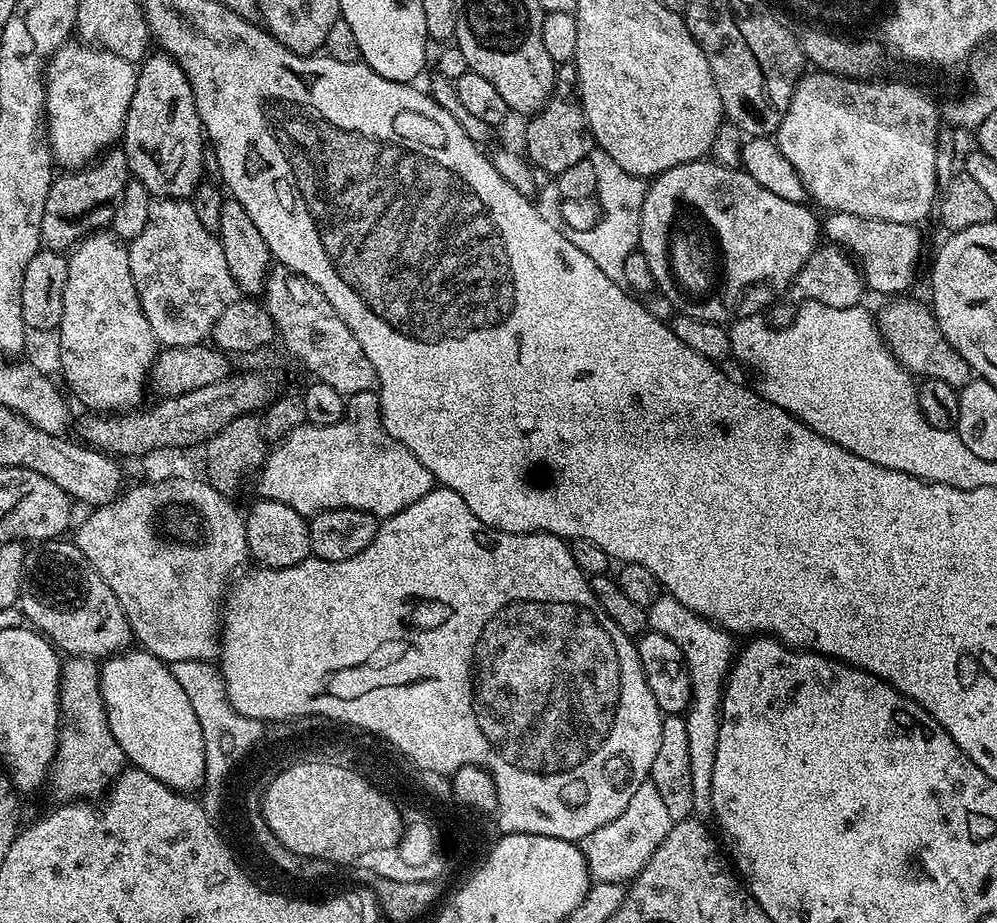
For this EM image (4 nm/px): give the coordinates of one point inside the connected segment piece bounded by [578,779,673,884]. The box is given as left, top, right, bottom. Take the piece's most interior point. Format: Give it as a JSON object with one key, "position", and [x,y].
{"position":[615,853]}

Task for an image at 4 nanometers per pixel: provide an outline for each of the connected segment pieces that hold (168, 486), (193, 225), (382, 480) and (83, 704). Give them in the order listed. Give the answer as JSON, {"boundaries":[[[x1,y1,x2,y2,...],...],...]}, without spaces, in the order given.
{"boundaries":[[[176,476,173,480,160,480,157,484,140,484,137,488,132,488,127,492,128,489,108,504,101,504,89,511,86,520,75,529,74,543,77,550,88,559,88,565,102,578,102,582,106,582,106,586,110,586,110,590,114,590,114,598,118,598,118,606,122,606,132,627,135,643,143,651,154,654,159,660,163,660,169,665,186,660,215,661,220,650,224,597,230,587,230,581,245,567,243,564,249,563,250,560,244,533,245,517,232,505,233,501,229,497,214,490,214,486,204,478,191,480,188,476]],[[153,199,146,226,142,226,142,232,130,241,127,249,130,274,134,278,146,322,150,322,150,330,154,330,156,335,157,345,173,348,205,343,211,337,214,322,222,318,222,310,241,299,240,287,230,274,230,266,226,266,226,254,220,245,220,237,198,222,191,199]],[[375,391,347,397,344,416,330,426,305,422,293,428,265,456,264,466,255,480,257,497,282,502,305,518,311,518,325,508,353,508,377,518,397,516,406,510,406,506,414,506,414,502,434,486,430,470,426,470,426,466,422,466,402,442,390,438,390,434,384,431,384,423,380,420,380,398]],[[92,658,65,659,60,666,60,722,56,758,50,771,53,794,60,802,103,797,125,767,122,746,118,746,114,734,110,734,110,722,106,718,106,706,100,693,97,661]]]}

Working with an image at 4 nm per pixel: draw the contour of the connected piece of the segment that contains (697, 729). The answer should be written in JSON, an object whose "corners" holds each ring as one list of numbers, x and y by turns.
{"corners":[[661,594,647,609,648,628,662,634,682,650,688,673,692,679,692,701,683,717,690,758,693,813,700,818,712,816,712,787,714,786,714,754,718,751,720,699,724,696,724,682,734,659,733,637,710,620,703,620,673,596]]}

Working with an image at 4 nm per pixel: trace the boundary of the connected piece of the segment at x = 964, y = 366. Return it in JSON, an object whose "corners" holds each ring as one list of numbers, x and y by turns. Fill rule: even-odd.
{"corners":[[908,294,897,295,889,299,892,301,878,312,880,337,884,339,885,346,892,351,892,357,912,373,913,377,946,382,946,386,957,390,966,386,974,376,966,358,962,358,962,354,958,354,958,350,954,350,954,346,946,342,931,307,927,303,919,304,910,297]]}

